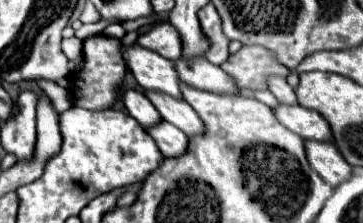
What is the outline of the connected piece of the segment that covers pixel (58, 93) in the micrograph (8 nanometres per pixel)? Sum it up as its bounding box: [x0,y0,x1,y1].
[37,80,72,112]

